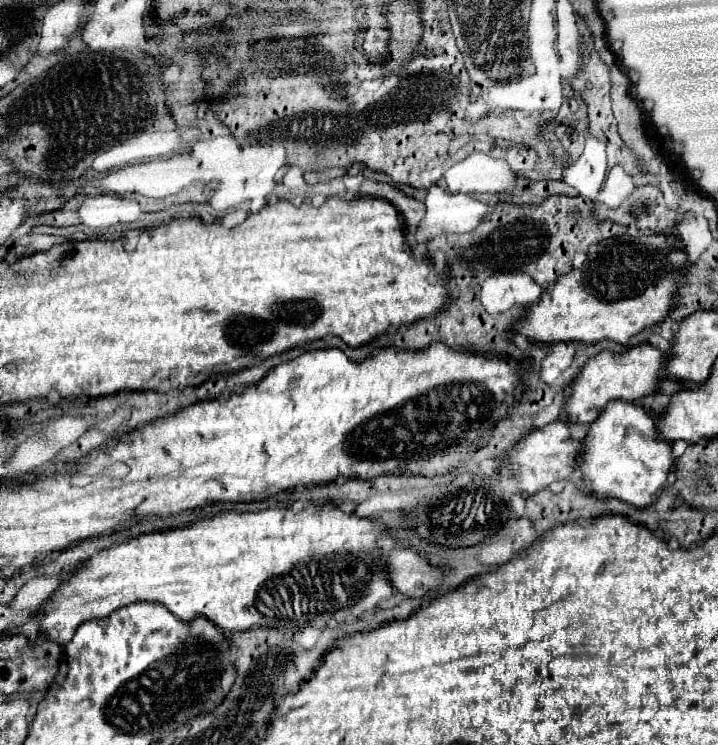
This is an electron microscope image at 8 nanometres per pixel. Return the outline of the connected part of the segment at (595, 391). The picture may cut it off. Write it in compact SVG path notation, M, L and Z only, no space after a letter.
M647 342L627 350L625 354L601 352L599 356L591 358L581 370L581 374L573 380L573 394L563 408L567 414L567 420L573 424L591 424L595 418L599 418L599 414L605 410L605 406L611 400L635 402L639 398L645 398L657 392L665 364L667 364L667 354L653 348Z

